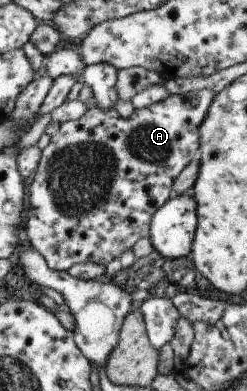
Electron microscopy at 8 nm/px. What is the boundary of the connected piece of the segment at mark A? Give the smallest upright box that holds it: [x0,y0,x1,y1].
[26,89,216,271]

